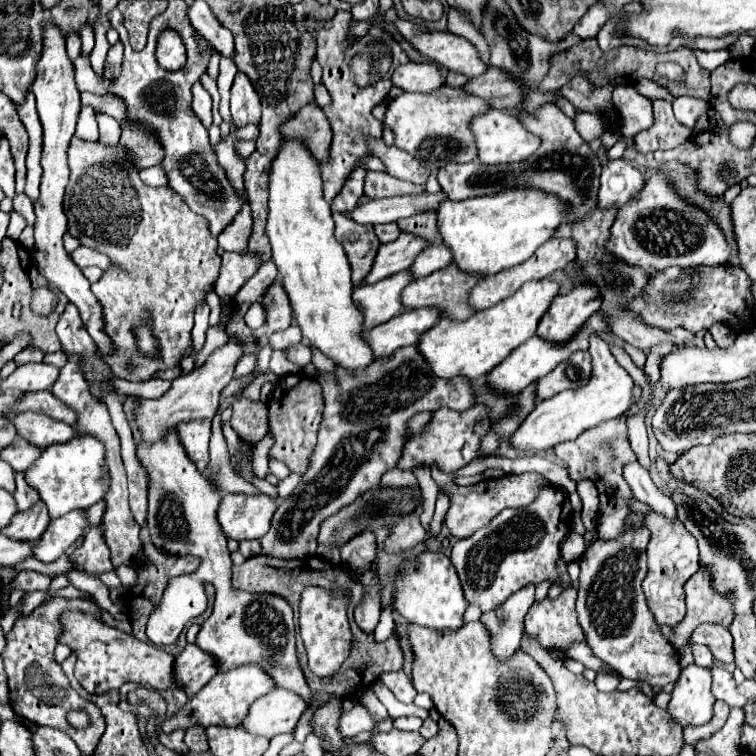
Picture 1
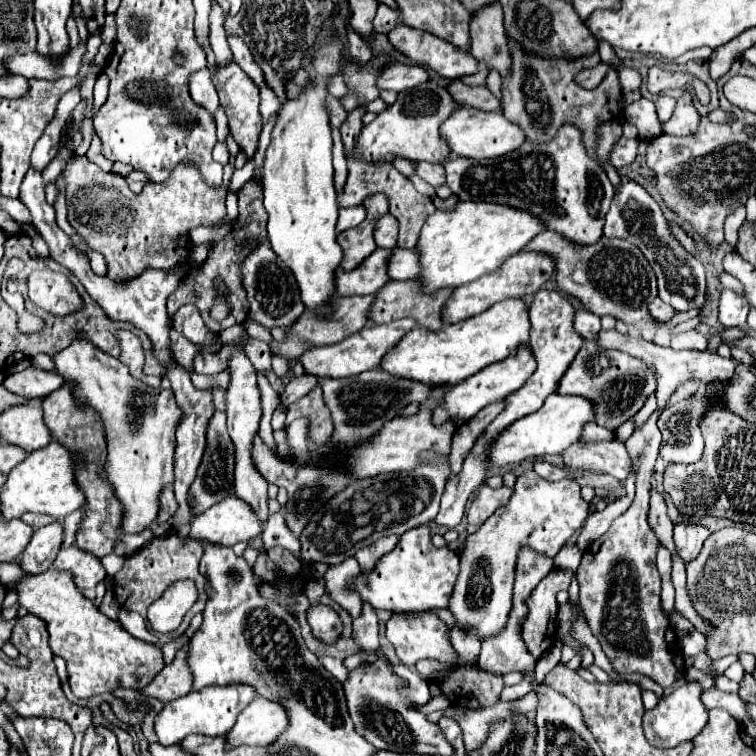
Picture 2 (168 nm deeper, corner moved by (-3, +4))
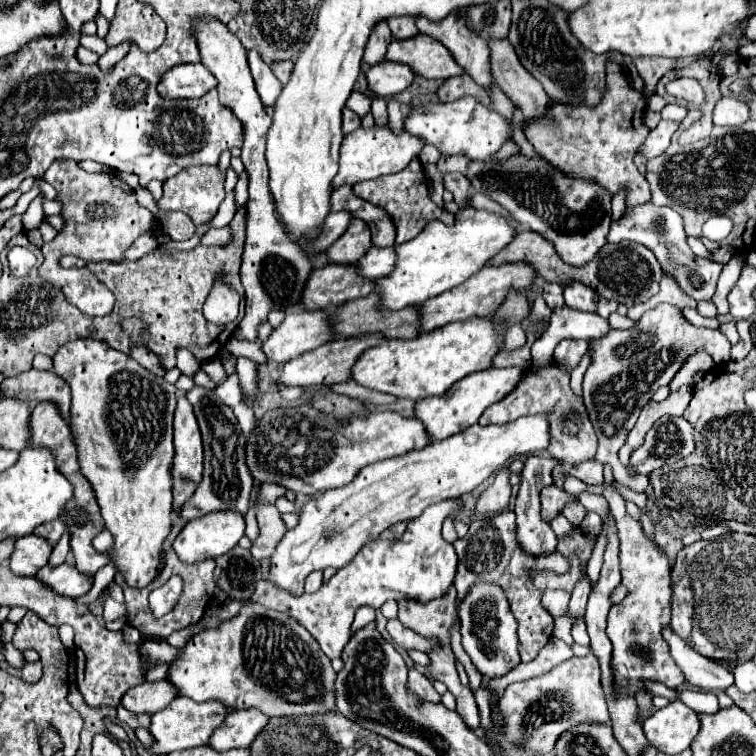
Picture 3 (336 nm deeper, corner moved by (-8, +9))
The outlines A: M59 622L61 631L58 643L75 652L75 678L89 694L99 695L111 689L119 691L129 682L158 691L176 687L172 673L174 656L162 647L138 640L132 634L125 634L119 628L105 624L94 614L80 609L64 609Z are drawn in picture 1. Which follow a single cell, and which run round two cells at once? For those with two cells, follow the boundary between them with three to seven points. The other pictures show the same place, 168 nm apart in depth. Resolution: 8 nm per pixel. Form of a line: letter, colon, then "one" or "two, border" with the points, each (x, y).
A: one

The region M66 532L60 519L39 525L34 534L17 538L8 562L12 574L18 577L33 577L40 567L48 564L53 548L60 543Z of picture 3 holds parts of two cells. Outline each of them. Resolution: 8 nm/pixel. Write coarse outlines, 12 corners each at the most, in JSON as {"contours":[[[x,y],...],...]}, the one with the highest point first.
{"contours":[[[60,519],[39,525],[34,535],[46,539],[51,548],[66,532]],[[37,535],[17,538],[7,560],[18,577],[48,564],[50,543]]]}

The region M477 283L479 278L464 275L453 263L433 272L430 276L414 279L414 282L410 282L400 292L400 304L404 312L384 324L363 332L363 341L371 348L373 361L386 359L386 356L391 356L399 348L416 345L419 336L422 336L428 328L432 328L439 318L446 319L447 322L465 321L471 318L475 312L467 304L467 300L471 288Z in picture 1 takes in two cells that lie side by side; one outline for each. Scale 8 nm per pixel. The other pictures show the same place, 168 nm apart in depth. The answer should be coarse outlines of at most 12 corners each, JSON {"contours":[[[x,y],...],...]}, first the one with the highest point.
{"contours":[[[451,263],[400,292],[404,311],[436,310],[447,322],[475,314],[467,304],[479,278]],[[417,308],[363,332],[373,361],[416,345],[438,322]]]}

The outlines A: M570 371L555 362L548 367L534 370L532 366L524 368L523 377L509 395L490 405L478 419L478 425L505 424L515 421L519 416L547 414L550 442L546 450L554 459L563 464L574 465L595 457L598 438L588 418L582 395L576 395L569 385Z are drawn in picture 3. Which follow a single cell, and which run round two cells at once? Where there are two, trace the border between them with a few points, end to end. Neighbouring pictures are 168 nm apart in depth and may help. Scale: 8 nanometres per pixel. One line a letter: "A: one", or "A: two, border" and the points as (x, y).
A: one

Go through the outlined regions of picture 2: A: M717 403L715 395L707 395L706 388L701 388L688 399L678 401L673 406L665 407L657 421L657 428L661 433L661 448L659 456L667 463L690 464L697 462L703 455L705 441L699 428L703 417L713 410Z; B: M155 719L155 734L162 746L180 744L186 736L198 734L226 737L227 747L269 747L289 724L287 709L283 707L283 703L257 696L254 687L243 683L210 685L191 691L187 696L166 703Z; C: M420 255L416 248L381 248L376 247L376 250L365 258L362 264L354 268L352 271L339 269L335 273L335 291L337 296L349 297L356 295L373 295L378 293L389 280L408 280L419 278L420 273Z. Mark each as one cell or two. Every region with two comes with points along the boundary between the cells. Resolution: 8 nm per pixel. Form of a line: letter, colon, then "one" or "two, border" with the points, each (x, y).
A: one
B: two, border (257, 696), (237, 715), (225, 736)
C: two, border (391, 249), (386, 263), (386, 271), (390, 279)

